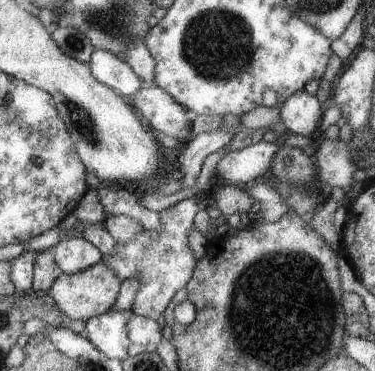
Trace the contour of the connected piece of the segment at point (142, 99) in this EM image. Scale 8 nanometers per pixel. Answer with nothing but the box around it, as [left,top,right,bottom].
[131,85,196,145]

